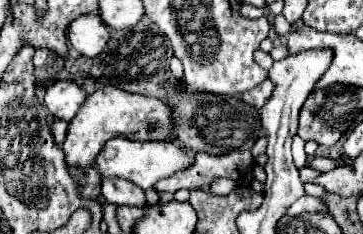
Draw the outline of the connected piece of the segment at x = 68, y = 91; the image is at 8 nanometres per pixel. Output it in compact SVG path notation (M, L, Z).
M59 81L45 89L43 103L53 117L69 121L69 119L73 119L73 115L77 115L85 97L87 97L87 93L81 87L77 87L75 83Z

